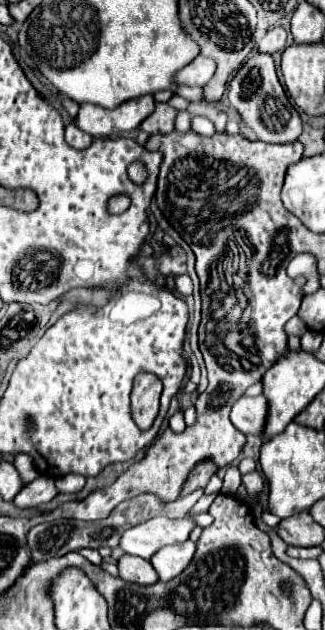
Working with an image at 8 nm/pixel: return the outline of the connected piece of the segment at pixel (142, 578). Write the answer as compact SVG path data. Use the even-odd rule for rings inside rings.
M129 554L119 558L119 578L123 578L125 582L141 584L141 586L151 586L159 580L149 560L135 558Z

